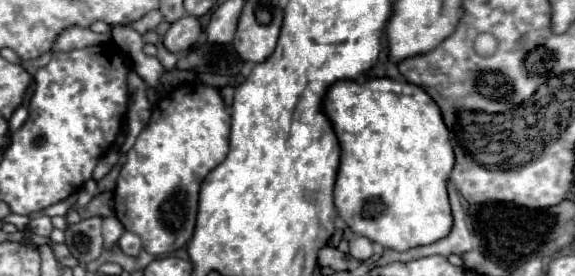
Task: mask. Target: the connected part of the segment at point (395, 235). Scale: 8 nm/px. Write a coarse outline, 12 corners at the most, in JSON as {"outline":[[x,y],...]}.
{"outline":[[337,81],[333,201],[393,251],[453,223],[455,155],[413,83]]}

